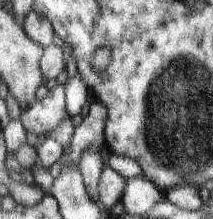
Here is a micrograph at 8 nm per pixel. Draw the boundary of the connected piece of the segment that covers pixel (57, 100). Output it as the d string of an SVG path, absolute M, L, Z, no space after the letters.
M61 80L46 97L22 110L20 121L27 132L35 133L42 140L50 136L60 122L70 117L65 103L65 87Z

